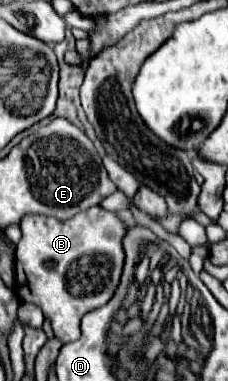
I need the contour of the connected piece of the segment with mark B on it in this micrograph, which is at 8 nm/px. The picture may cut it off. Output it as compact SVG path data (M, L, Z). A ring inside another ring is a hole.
M94 206L68 220L26 214L20 220L20 230L22 238L16 246L16 294L22 302L36 304L44 312L54 336L62 344L78 340L82 316L104 306L120 284L126 258L122 240L128 226L118 214ZM24 282L28 290L24 290Z

